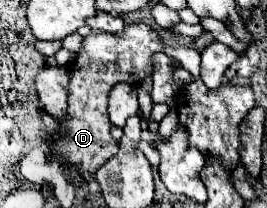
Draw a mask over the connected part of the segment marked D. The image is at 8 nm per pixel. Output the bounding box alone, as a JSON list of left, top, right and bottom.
[53,22,163,174]

